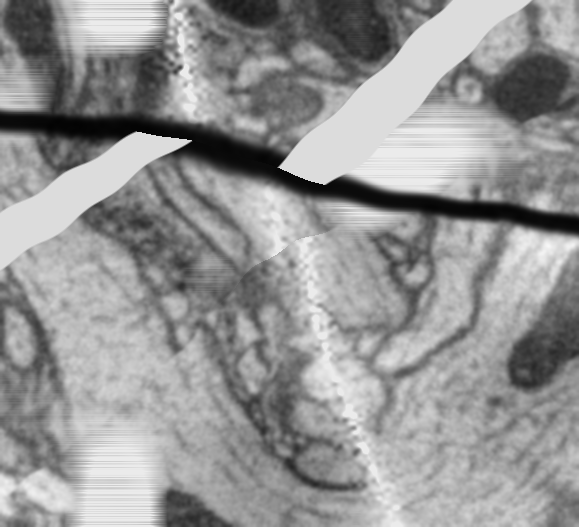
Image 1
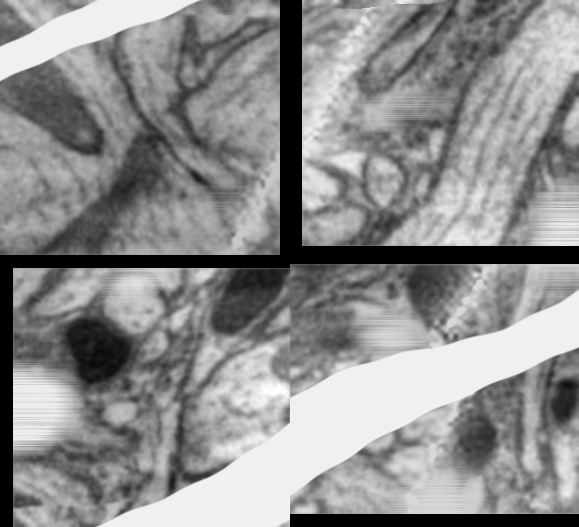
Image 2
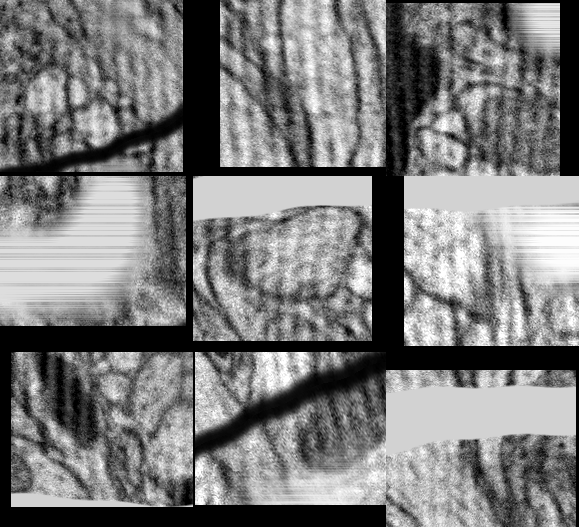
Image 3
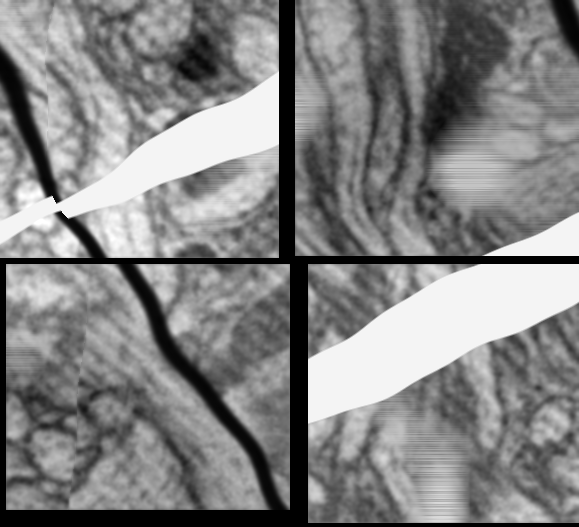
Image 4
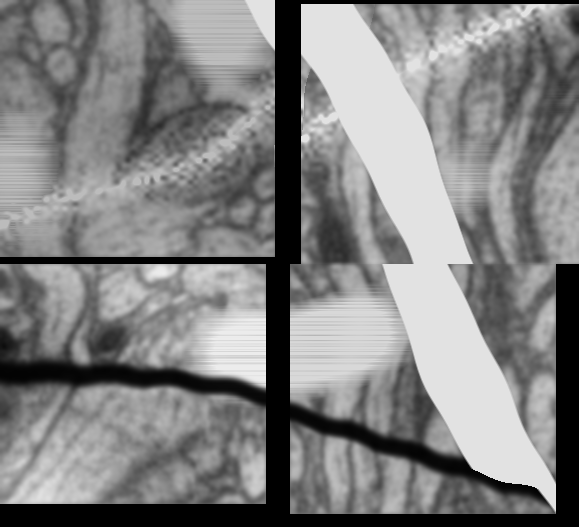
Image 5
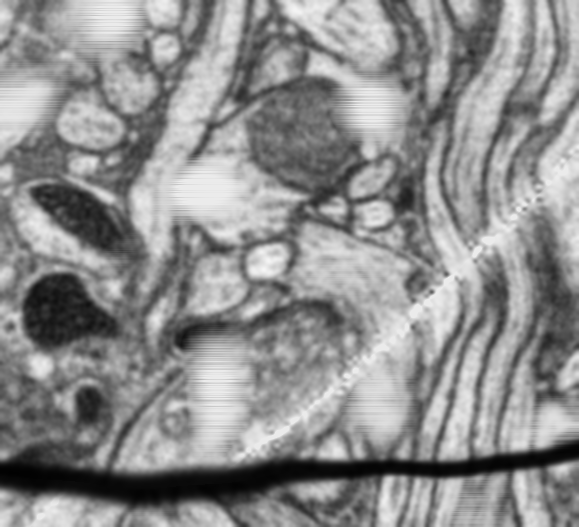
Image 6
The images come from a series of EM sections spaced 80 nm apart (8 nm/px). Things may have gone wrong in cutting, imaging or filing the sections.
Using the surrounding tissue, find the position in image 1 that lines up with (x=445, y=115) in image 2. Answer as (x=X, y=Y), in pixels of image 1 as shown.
(x=174, y=315)

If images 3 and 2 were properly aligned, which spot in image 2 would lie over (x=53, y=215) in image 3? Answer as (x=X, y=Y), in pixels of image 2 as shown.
(x=575, y=154)

